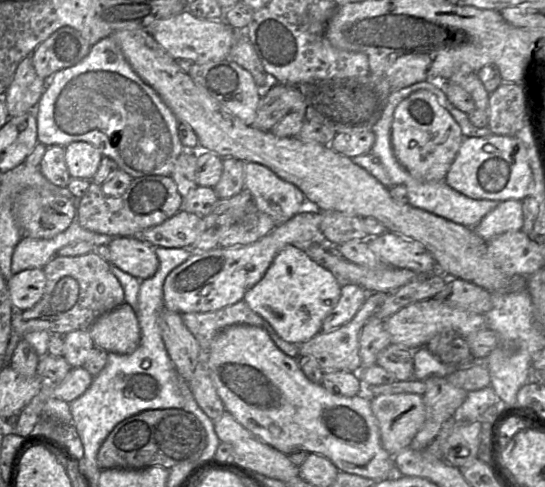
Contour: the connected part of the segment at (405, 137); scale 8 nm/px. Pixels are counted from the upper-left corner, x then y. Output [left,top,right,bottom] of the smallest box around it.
[391,90,464,181]

